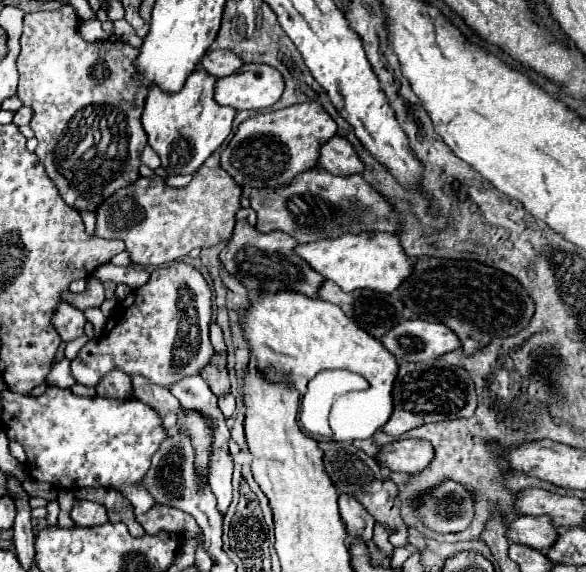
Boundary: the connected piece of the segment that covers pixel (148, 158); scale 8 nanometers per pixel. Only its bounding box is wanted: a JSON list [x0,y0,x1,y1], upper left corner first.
[142,146,160,170]

